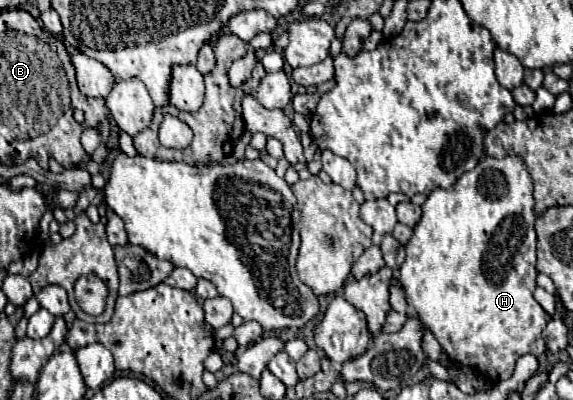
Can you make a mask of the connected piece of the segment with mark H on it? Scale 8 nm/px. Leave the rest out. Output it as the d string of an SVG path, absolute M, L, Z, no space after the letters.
M486 156L486 158L482 158L478 162L478 166L474 170L462 174L450 190L438 188L438 190L432 190L430 192L430 196L422 204L422 218L414 226L414 234L412 234L410 242L406 244L406 260L400 266L400 270L398 270L398 280L402 282L402 288L406 290L408 304L414 306L418 318L436 336L436 340L442 344L444 352L448 356L452 356L456 362L468 364L476 372L482 372L482 376L488 382L492 382L492 384L510 378L512 372L514 372L516 360L520 356L524 356L524 354L540 356L546 350L546 344L544 344L544 338L542 338L542 330L548 324L550 316L534 300L536 274L538 274L536 272L536 232L534 232L536 208L534 208L534 204L536 202L534 202L534 196L532 196L532 178L530 178L530 172L528 172L524 160L520 156L506 156L506 158L490 158L490 156Z

